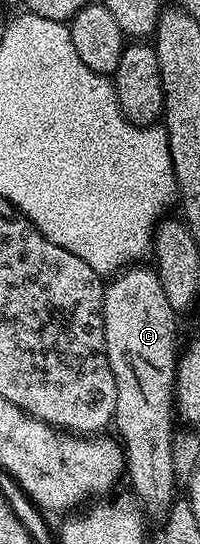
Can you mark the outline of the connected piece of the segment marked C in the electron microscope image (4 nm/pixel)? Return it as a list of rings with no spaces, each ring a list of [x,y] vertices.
[[[131,264],[118,271],[105,283],[102,292],[102,319],[104,320],[104,344],[112,376],[116,380],[116,408],[113,429],[124,451],[124,470],[130,474],[133,495],[144,507],[145,513],[165,515],[176,497],[174,485],[174,380],[178,373],[180,345],[178,346],[178,322],[176,311],[164,296],[164,284],[160,284],[158,271],[146,264]]]

